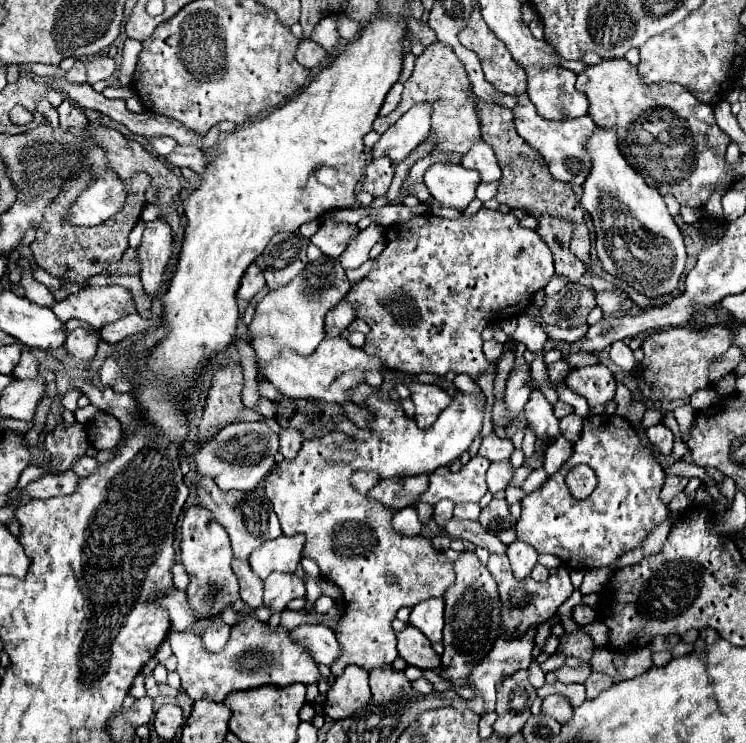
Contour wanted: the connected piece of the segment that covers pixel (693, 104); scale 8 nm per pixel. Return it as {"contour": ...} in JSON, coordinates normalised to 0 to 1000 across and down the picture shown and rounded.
{"contour":[[[834,78],[807,81],[799,89],[788,89],[775,100],[772,118],[788,129],[788,153],[807,172],[826,172],[828,197],[842,221],[887,261],[903,261],[914,277],[938,280],[949,272],[954,256],[973,240],[976,223],[971,215],[973,197],[979,191],[976,180],[968,178],[957,162],[957,148],[952,140],[933,135],[917,116],[866,116],[858,110],[855,92]]]}

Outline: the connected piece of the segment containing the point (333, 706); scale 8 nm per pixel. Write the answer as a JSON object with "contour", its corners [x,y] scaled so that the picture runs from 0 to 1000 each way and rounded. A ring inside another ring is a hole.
{"contour":[[[466,896],[456,910],[445,915],[432,953],[440,966],[458,969],[472,964],[493,942],[496,942],[493,904],[485,902],[483,896]]]}

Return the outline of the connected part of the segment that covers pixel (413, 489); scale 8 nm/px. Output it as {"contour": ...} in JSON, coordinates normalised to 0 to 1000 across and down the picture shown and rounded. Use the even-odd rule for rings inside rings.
{"contour":[[[544,641],[536,646],[509,646],[491,668],[517,678],[517,684],[539,686],[550,681],[574,654],[574,641]]]}

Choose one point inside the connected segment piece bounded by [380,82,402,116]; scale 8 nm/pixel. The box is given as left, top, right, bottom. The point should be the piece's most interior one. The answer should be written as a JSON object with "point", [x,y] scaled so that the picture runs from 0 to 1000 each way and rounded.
{"point":[527,131]}

